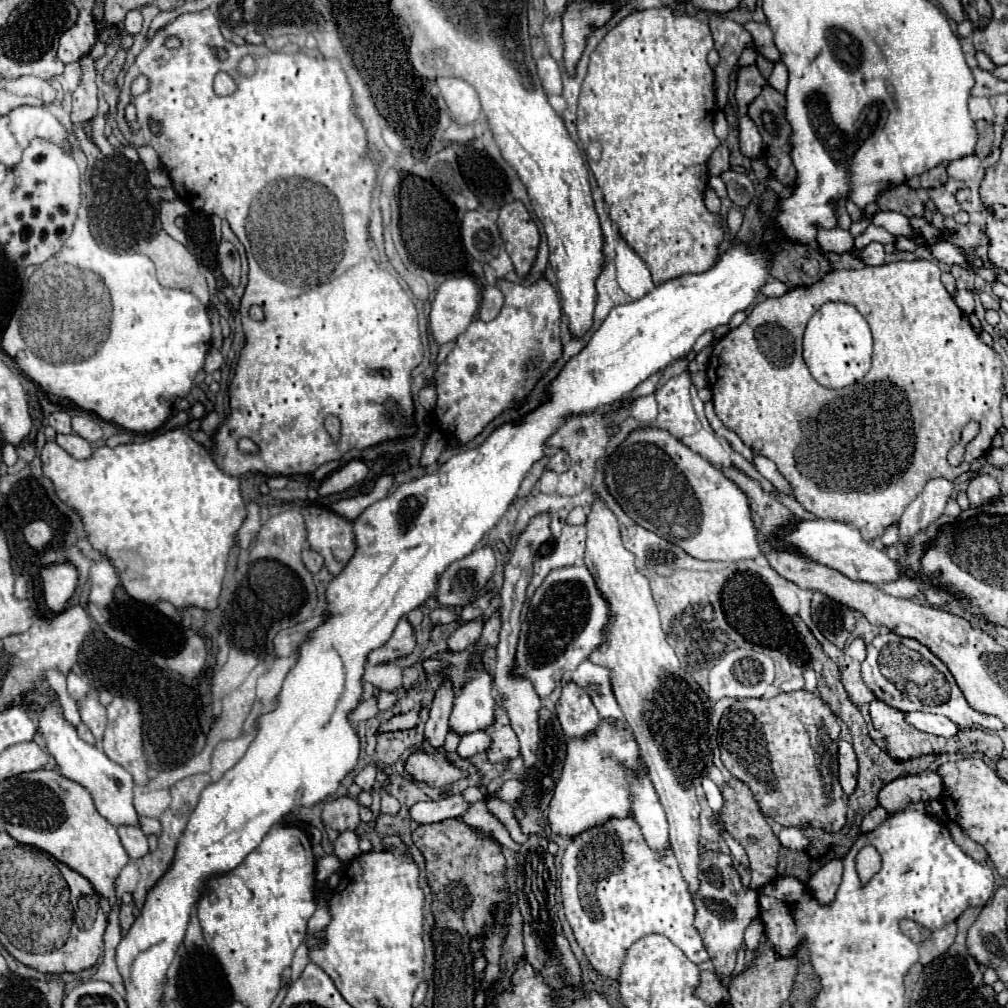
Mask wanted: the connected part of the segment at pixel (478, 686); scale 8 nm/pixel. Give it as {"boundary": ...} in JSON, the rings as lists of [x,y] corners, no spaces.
{"boundary":[[[488,671],[468,681],[454,701],[450,727],[460,735],[488,729],[494,723],[494,709],[500,701],[494,697],[494,679]]]}

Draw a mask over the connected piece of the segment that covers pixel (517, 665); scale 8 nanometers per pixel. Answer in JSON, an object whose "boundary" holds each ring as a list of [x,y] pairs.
{"boundary":[[[572,565],[550,571],[530,599],[530,609],[520,629],[512,675],[528,679],[538,697],[548,697],[564,675],[574,671],[602,643],[606,617],[610,617],[610,609],[606,609],[606,601],[602,601],[594,577],[586,567]]]}

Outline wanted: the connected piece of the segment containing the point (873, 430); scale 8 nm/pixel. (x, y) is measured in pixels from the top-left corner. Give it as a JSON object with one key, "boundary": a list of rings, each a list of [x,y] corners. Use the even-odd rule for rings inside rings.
{"boundary":[[[898,261],[898,263],[884,263],[878,267],[862,267],[862,269],[842,269],[842,271],[830,271],[822,281],[808,285],[808,287],[794,287],[792,291],[780,295],[780,297],[768,297],[762,303],[758,303],[750,315],[746,317],[746,321],[732,329],[728,335],[724,335],[708,361],[706,373],[708,373],[708,383],[710,383],[710,391],[712,391],[712,401],[714,401],[714,411],[718,415],[718,419],[730,429],[734,431],[744,445],[748,445],[754,453],[760,453],[764,457],[768,457],[770,461],[776,463],[778,471],[784,475],[784,479],[792,485],[794,497],[796,501],[810,511],[814,517],[818,519],[834,519],[834,521],[842,521],[848,525],[854,525],[862,537],[872,543],[878,537],[882,537],[886,533],[886,529],[892,523],[898,523],[904,509],[922,493],[924,485],[934,479],[934,477],[944,477],[948,481],[954,481],[960,473],[968,471],[972,461],[982,457],[990,445],[994,435],[998,433],[998,429],[1002,427],[1002,415],[1000,415],[1000,401],[1004,397],[1004,383],[1002,383],[1002,359],[1000,355],[990,349],[988,345],[984,345],[978,337],[978,333],[972,329],[970,321],[966,321],[966,315],[958,309],[958,305],[954,303],[952,295],[944,289],[942,281],[940,281],[940,269],[936,263],[932,261]],[[828,301],[840,301],[840,303],[848,303],[854,305],[862,317],[868,321],[870,331],[874,335],[874,359],[872,359],[872,369],[866,373],[866,377],[850,387],[844,389],[826,389],[822,385],[816,383],[816,379],[810,375],[804,359],[802,359],[802,333],[806,329],[806,323],[810,321],[810,317]],[[976,421],[980,423],[980,431],[978,435],[966,445],[966,453],[964,453],[964,461],[958,467],[952,467],[948,463],[948,451],[960,441],[962,429],[970,423]]]}

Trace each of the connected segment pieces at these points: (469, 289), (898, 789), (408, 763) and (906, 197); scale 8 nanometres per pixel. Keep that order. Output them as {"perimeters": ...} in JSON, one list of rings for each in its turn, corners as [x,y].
{"perimeters":[[[[472,277],[446,279],[434,297],[430,309],[430,331],[438,345],[454,341],[464,333],[476,317],[480,303],[480,289]]],[[[936,773],[904,775],[880,789],[878,803],[888,813],[896,813],[906,809],[910,803],[938,799],[940,793],[942,793],[942,779]]],[[[424,747],[414,749],[404,761],[404,771],[412,775],[414,781],[424,783],[428,787],[444,787],[468,775],[462,767],[458,767],[446,751],[428,753]]],[[[908,185],[888,189],[886,193],[880,195],[880,199],[876,203],[878,203],[880,211],[898,211],[906,217],[922,217],[926,211],[916,189],[912,189]]]]}

